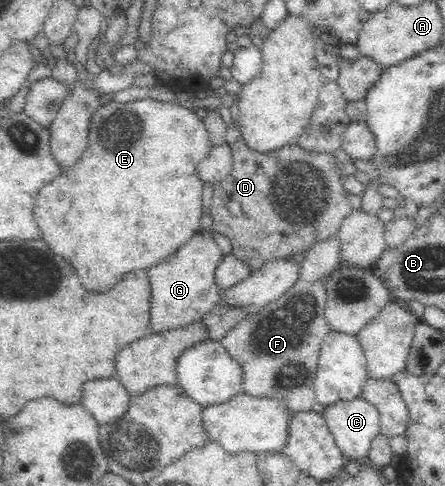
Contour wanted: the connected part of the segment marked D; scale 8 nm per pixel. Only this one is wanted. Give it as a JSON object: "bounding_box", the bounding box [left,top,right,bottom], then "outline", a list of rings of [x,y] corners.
{"bounding_box":[210,137,353,269],"outline":[[[238,137],[230,144],[232,148],[232,170],[214,184],[210,213],[212,228],[229,238],[233,252],[251,269],[259,269],[266,261],[307,253],[309,248],[340,230],[344,218],[353,210],[347,190],[347,174],[341,170],[339,158],[333,153],[318,153],[307,150],[295,142],[280,146],[274,154],[251,150],[247,143]]]}

